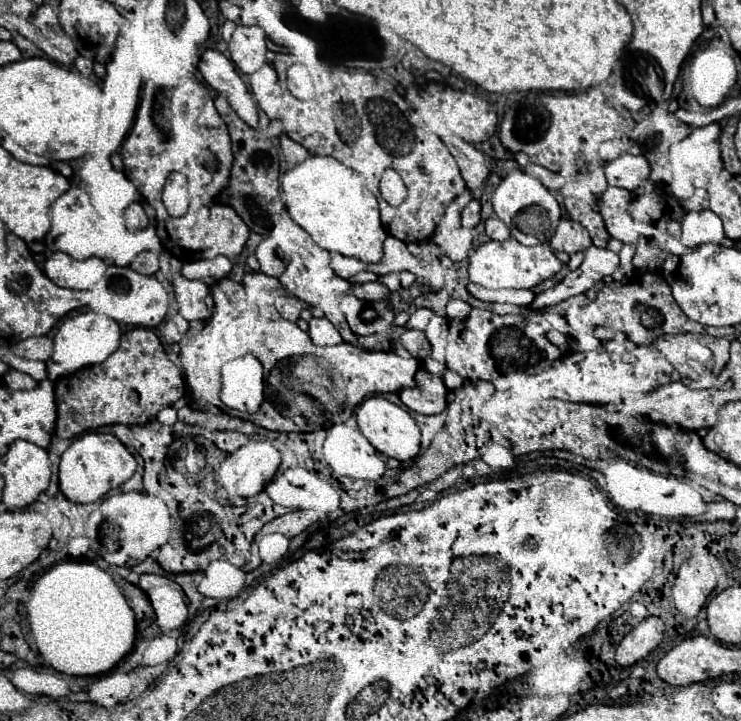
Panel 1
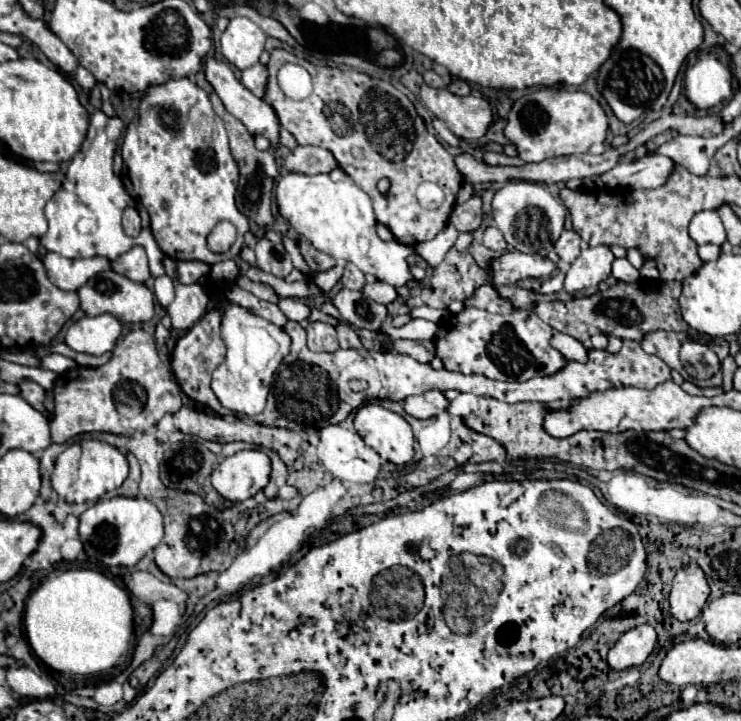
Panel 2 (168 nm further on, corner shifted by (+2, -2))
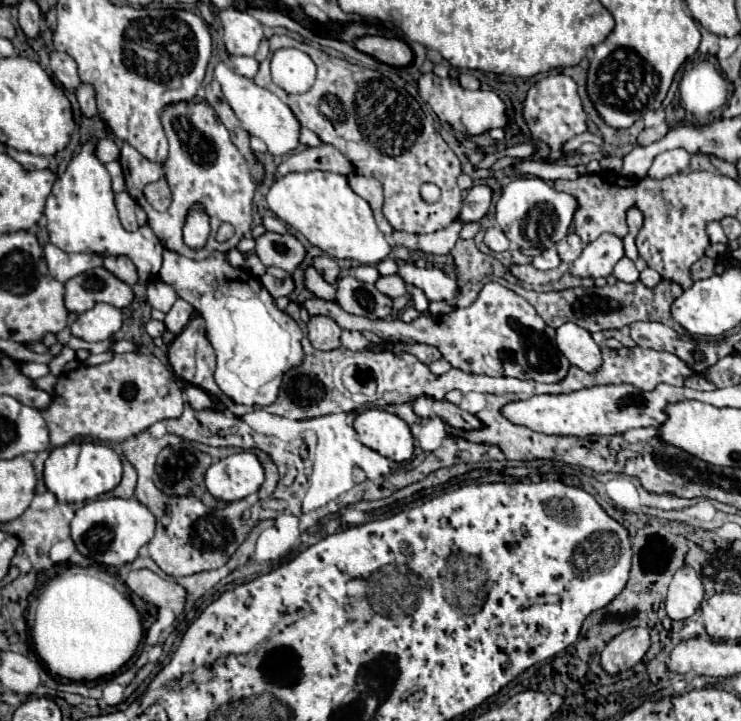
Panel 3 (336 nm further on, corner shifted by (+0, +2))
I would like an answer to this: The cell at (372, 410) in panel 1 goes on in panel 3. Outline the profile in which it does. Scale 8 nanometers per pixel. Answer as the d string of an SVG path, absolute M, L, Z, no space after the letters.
M366 409L354 419L354 429L362 445L392 461L408 461L412 457L414 437L398 415L382 409Z

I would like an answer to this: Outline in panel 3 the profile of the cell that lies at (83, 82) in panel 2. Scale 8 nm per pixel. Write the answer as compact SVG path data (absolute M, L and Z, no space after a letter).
M80 85L78 93L78 103L80 103L80 109L82 109L82 115L84 117L94 117L96 115L96 101L94 101L94 89L90 85Z

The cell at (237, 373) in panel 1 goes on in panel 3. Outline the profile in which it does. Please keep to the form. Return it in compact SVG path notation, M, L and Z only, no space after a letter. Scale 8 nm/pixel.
M164 249L162 253L162 269L158 273L158 279L174 287L180 299L186 299L206 321L206 339L216 351L216 383L218 387L234 399L234 403L242 405L258 405L266 407L276 401L278 389L282 383L282 377L292 367L298 367L304 359L302 351L302 331L298 323L284 311L280 311L268 293L268 289L260 283L258 277L248 273L246 269L232 267L226 259L226 253L214 251L204 261L192 261L186 259L174 251Z

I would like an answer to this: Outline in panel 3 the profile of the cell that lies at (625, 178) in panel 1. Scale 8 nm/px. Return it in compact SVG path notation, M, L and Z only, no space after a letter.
M686 149L664 151L654 159L654 163L648 171L648 177L664 179L664 177L670 177L674 173L680 173L680 171L688 169L688 165L690 165L690 153Z

